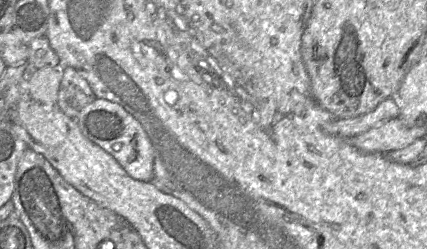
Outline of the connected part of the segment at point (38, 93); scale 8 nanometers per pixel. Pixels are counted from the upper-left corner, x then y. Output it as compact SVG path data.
M62 66L34 70L28 82L28 93L44 106L57 107L61 80Z

